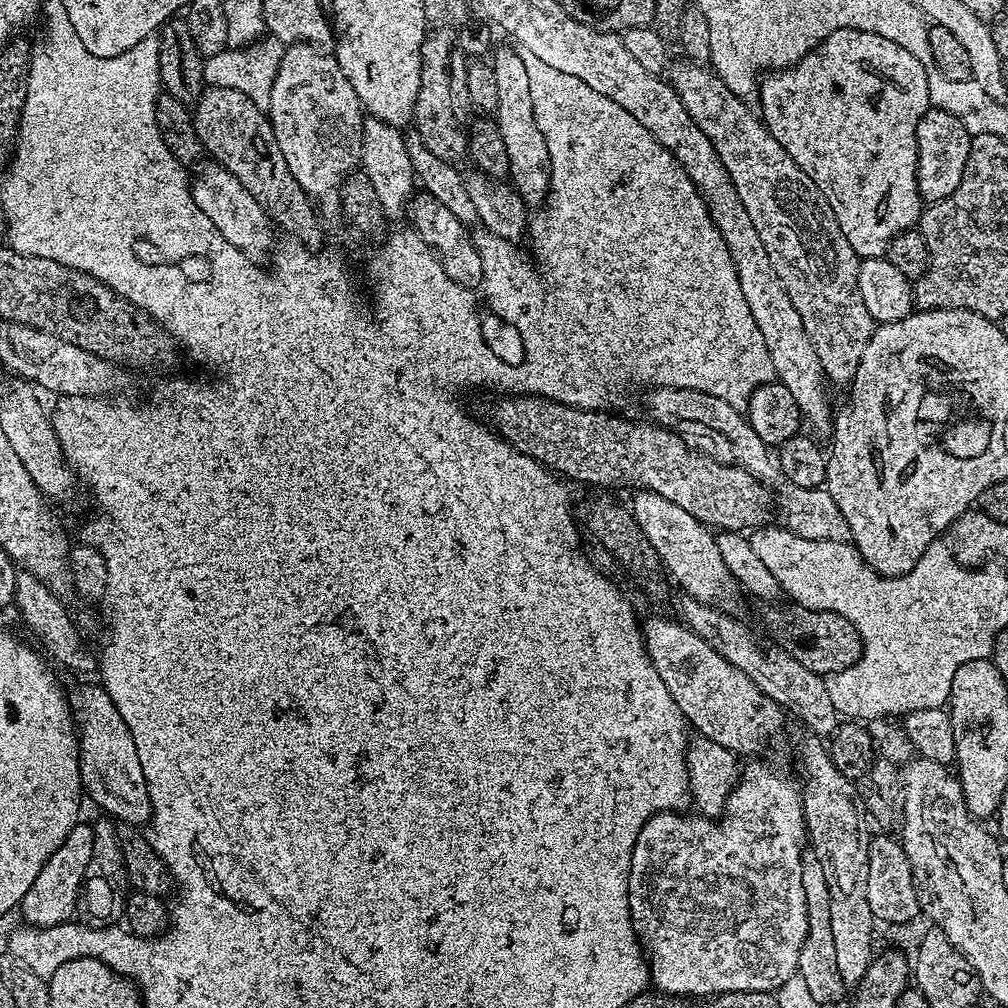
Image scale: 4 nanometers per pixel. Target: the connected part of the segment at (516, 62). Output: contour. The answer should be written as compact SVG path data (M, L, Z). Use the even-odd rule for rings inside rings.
M515 47L512 48L498 49L496 57L490 60L498 81L498 110L494 119L500 127L502 142L506 142L511 187L524 199L525 205L543 205L548 199L550 186L550 158L546 150L546 138L542 130L538 130L538 122L534 118L534 102L530 98L530 78L526 75L525 57Z

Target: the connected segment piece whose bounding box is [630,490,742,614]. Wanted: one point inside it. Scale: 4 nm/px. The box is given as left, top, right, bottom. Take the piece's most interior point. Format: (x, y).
(687, 549)

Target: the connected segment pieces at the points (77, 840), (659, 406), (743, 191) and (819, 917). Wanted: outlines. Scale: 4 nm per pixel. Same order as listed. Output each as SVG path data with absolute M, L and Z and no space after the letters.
M77 822L66 834L66 842L50 854L46 866L38 870L38 878L22 898L18 909L24 915L23 923L33 928L49 928L69 923L77 915L80 902L80 888L84 884L86 866L90 866L90 854L94 851L94 830L92 824Z
M679 386L653 389L647 396L648 412L658 426L679 435L692 449L722 464L742 467L773 491L778 490L782 520L791 535L818 542L845 542L849 539L846 518L842 518L842 510L838 510L838 504L834 498L830 498L827 487L803 488L793 486L784 479L773 455L771 458L768 454L769 447L754 433L747 417L725 399Z
M680 58L680 61L675 64L676 61L667 69L666 79L678 94L678 98L682 98L682 106L686 106L690 118L694 118L694 126L698 126L698 130L702 130L702 134L706 134L706 138L710 138L714 150L718 150L718 158L722 158L722 166L726 166L726 174L730 174L730 182L734 182L734 190L738 190L738 198L742 202L746 214L750 214L750 222L754 222L754 230L758 230L758 238L762 238L762 246L766 246L766 254L770 254L770 266L774 266L778 278L782 278L782 286L786 286L786 294L790 294L790 302L794 302L794 310L798 310L798 315L802 318L802 326L806 330L806 334L810 334L810 342L814 342L814 350L818 350L818 362L822 362L825 377L833 385L835 385L834 383L844 384L844 386L851 385L854 374L858 370L858 362L862 362L862 350L866 350L874 327L874 322L870 318L870 310L866 310L866 306L862 302L862 294L858 294L858 270L860 269L861 257L856 255L850 242L846 242L846 234L842 234L842 226L838 226L838 218L834 218L834 210L830 210L830 202L826 202L822 190L818 190L818 186L814 186L810 177L796 165L794 158L790 158L790 154L786 154L786 150L782 150L782 146L770 134L763 119L753 109L753 113L748 109L749 101L745 97L735 96L726 86L726 82L722 82L722 78L716 75L711 67L694 64L687 58Z
M811 854L805 855L802 866L802 890L806 890L806 910L808 911L808 937L802 942L802 954L798 958L798 975L810 990L818 1006L832 1004L840 1000L846 992L842 974L838 974L838 962L834 955L834 934L830 934L830 890L826 890L826 874Z

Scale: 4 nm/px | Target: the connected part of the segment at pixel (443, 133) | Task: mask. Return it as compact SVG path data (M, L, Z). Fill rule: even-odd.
M433 31L422 46L422 82L412 111L415 135L422 138L426 150L439 160L457 162L468 156L470 131L470 89L466 86L468 60L462 44L450 34Z

